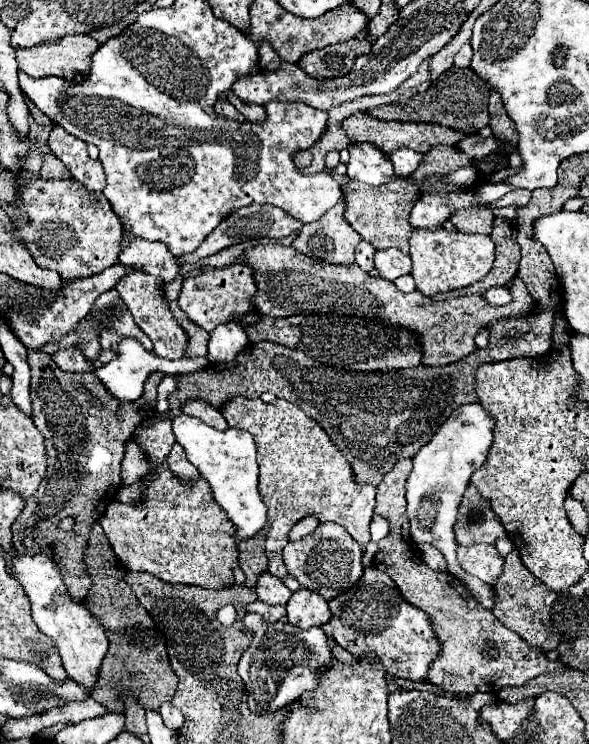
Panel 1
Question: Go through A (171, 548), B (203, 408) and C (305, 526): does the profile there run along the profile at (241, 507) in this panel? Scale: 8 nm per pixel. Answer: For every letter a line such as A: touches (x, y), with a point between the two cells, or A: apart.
A: touches (221, 508)
B: touches (204, 422)
C: apart

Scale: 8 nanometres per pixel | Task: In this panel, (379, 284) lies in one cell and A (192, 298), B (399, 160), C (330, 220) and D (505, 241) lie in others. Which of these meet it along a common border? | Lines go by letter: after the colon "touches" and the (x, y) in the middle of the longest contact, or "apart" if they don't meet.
A: touches (253, 282)
B: apart
C: touches (319, 261)
D: touches (442, 300)

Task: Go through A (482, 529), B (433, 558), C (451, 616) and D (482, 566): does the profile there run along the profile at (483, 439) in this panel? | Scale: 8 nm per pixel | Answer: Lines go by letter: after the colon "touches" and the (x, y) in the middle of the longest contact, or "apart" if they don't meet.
A: touches (457, 514)
B: touches (436, 549)
C: touches (405, 505)
D: touches (467, 571)

